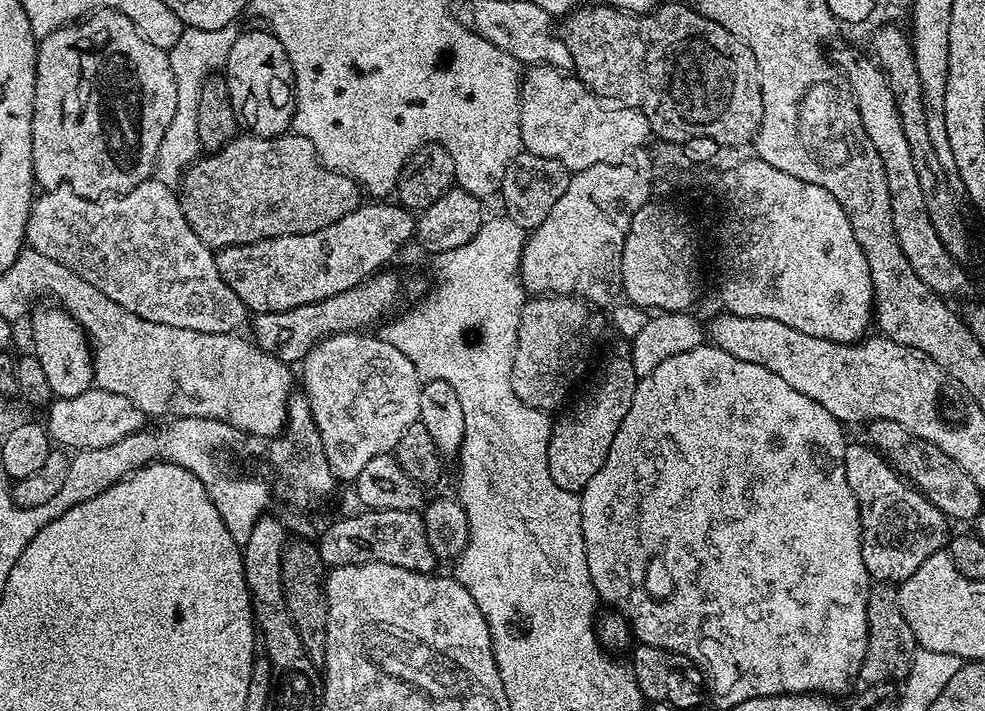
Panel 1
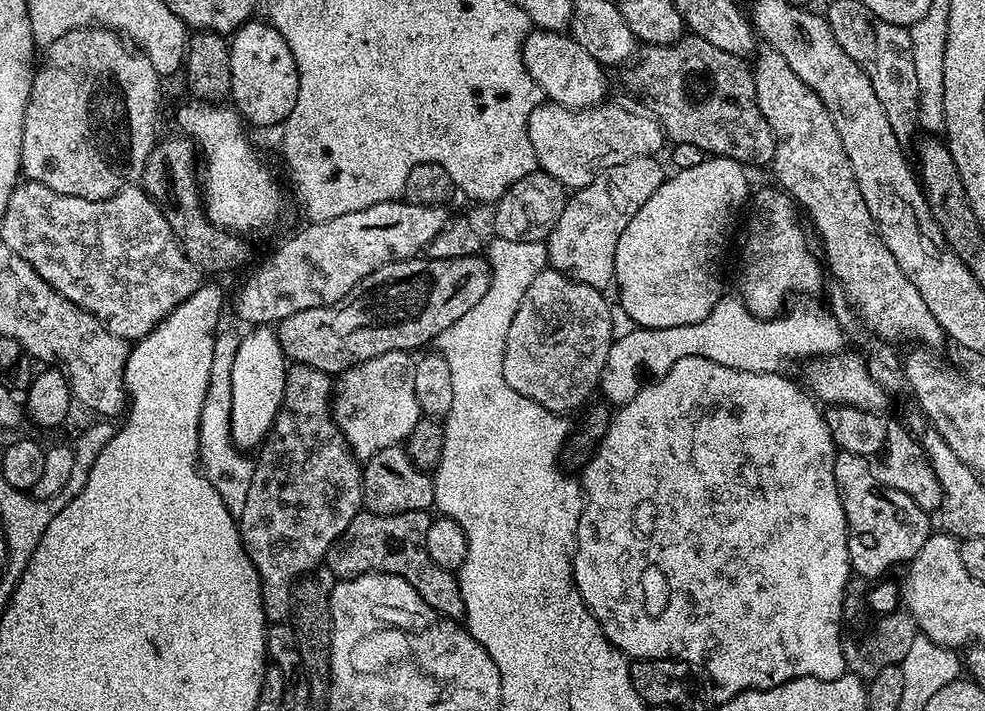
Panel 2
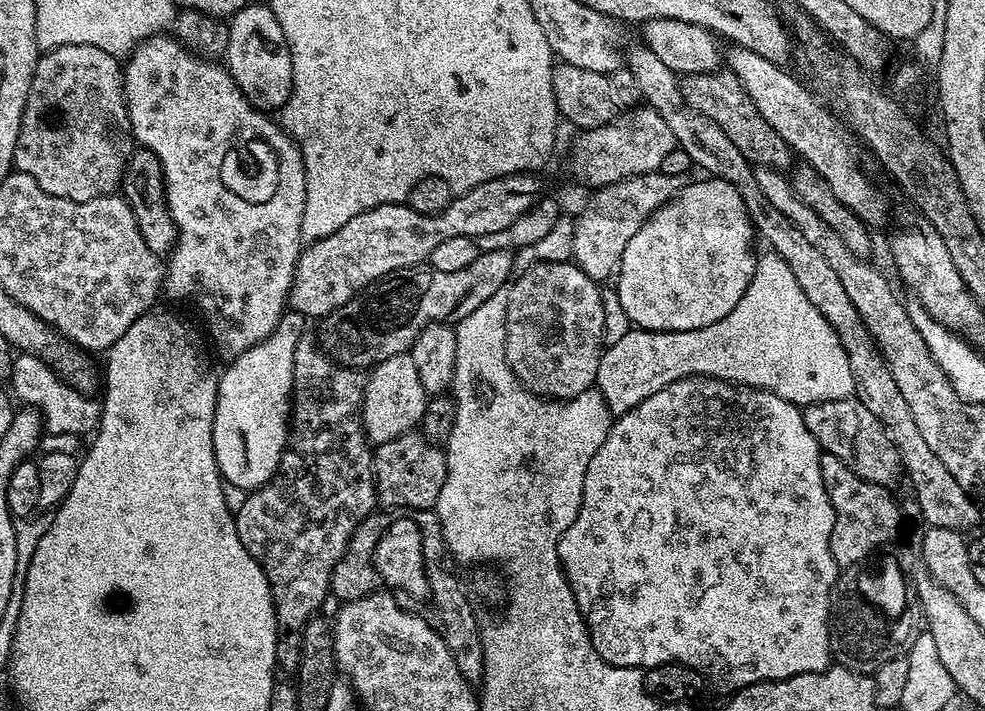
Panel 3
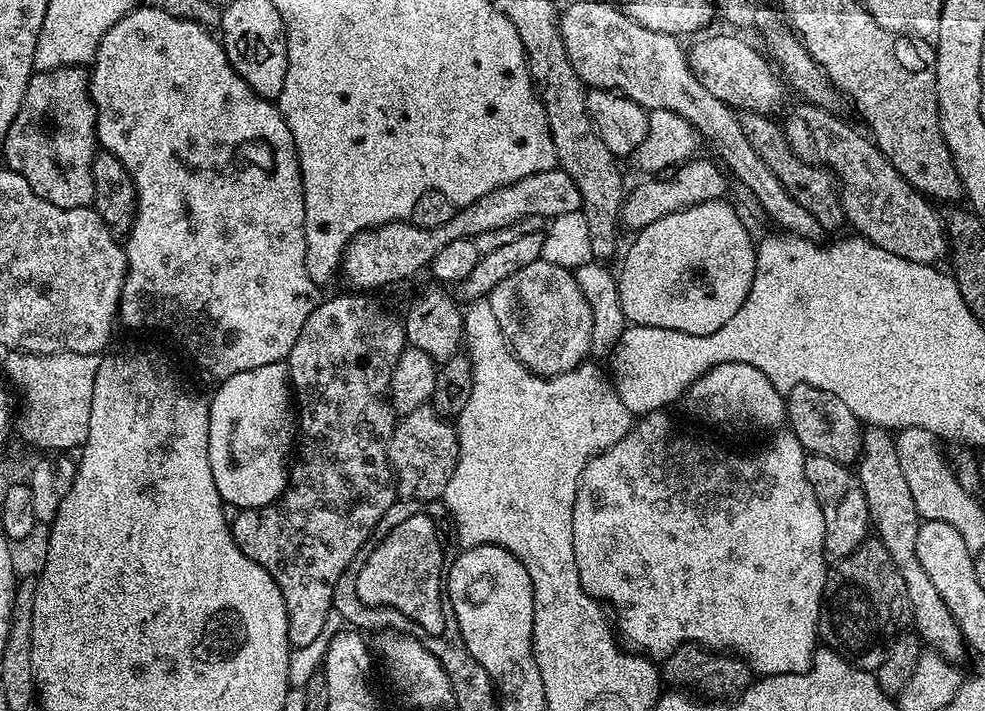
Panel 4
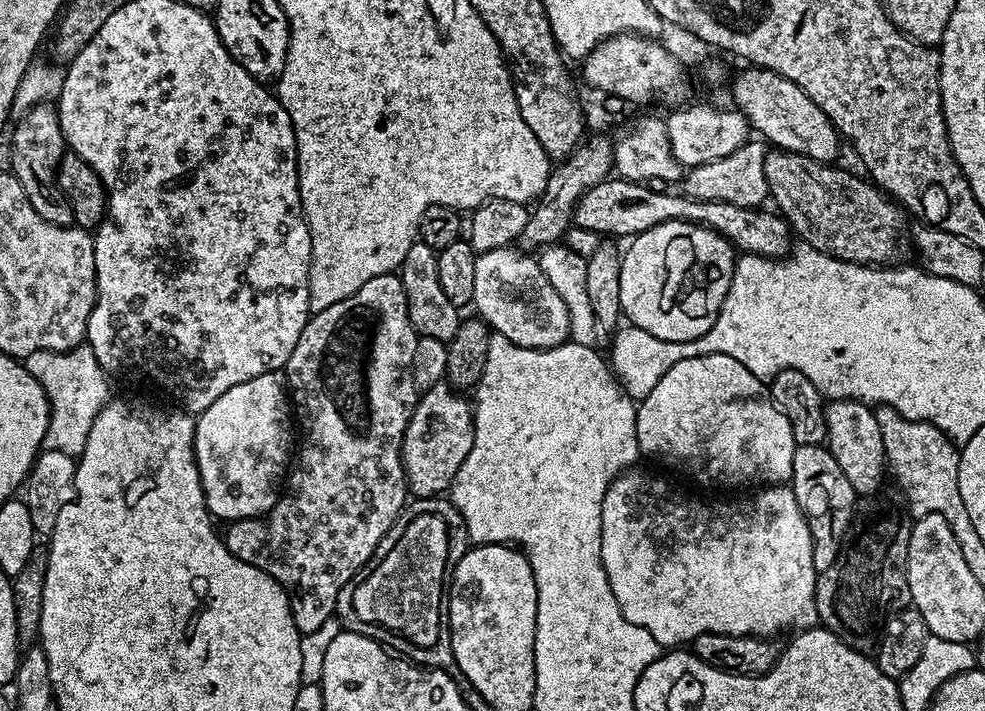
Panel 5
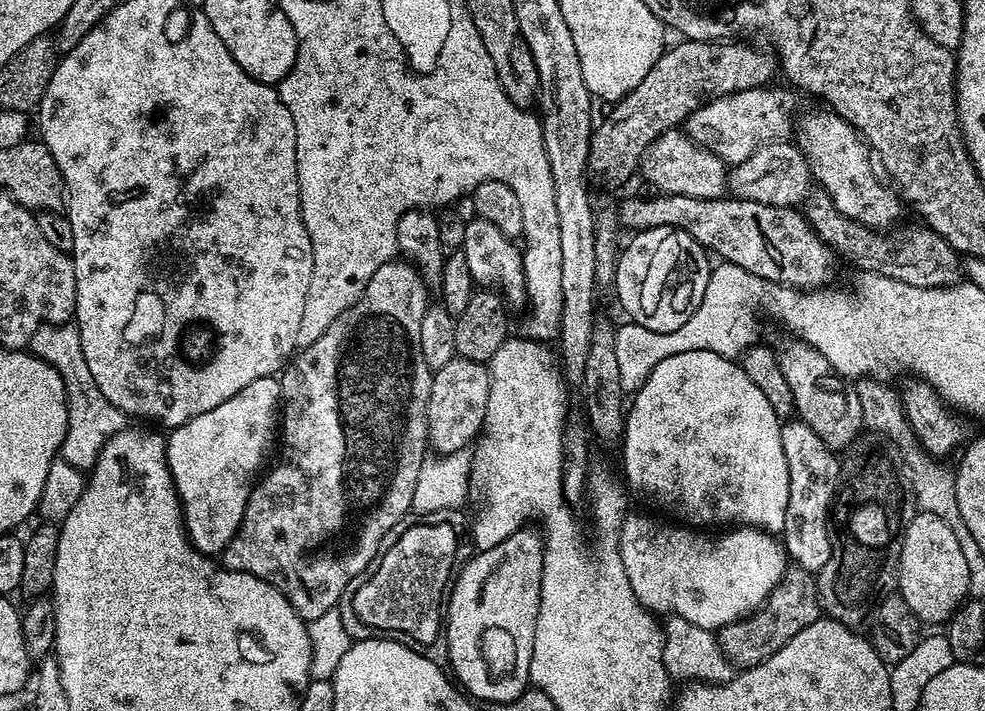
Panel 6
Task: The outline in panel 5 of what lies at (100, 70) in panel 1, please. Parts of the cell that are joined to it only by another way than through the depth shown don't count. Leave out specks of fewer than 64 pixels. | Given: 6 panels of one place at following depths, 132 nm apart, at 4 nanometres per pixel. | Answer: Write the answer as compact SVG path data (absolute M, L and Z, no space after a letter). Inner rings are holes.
M48 102L37 104L27 116L19 117L15 123L10 165L12 175L18 178L22 190L26 190L30 206L34 206L34 210L38 210L38 214L42 214L46 222L71 225L73 219L68 199L64 197L59 184L56 183L56 170L60 166L60 159L64 157L66 145L55 107Z

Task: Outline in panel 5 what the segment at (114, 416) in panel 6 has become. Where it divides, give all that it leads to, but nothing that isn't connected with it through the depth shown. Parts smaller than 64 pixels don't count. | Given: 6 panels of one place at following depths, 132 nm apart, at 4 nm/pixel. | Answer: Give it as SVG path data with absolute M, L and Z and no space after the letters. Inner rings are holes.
M86 342L71 348L69 352L38 350L23 357L22 363L34 378L38 378L50 402L50 422L46 426L43 450L58 450L61 454L78 458L86 446L86 438L90 438L90 426L94 426L94 418L98 418L110 399L110 380L102 366L98 366L94 350Z

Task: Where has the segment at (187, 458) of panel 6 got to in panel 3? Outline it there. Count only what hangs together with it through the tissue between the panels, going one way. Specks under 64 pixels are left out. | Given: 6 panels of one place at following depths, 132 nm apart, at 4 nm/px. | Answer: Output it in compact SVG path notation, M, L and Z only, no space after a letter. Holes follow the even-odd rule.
M288 310L280 317L278 326L258 346L250 346L241 356L227 365L228 369L218 376L216 385L216 413L214 414L214 454L225 481L239 488L260 488L278 470L278 462L288 445L290 431L290 401L292 375L294 374L294 350L296 343L305 335L306 318Z

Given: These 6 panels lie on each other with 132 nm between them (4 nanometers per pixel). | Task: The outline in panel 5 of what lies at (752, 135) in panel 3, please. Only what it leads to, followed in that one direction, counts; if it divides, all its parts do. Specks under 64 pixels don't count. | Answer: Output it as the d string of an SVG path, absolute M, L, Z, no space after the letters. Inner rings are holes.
M783 150L765 151L764 165L771 203L777 204L775 207L779 215L788 221L789 229L795 235L797 232L803 243L814 246L819 252L825 252L827 256L833 256L851 264L888 266L899 261L896 259L904 252L903 246L900 245L900 239L904 236L901 209L875 183L869 182L863 175L855 176L844 168L836 168L835 163L823 164L814 158L806 158L802 154Z

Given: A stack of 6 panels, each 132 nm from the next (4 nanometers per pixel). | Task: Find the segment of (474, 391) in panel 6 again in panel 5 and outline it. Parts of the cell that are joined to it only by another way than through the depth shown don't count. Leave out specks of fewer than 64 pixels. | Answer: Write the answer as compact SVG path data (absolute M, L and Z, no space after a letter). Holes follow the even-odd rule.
M447 382L435 384L419 393L400 451L408 491L413 497L447 493L462 462L466 462L466 454L470 454L470 446L474 446L474 404L471 399L463 400L460 396L463 395Z

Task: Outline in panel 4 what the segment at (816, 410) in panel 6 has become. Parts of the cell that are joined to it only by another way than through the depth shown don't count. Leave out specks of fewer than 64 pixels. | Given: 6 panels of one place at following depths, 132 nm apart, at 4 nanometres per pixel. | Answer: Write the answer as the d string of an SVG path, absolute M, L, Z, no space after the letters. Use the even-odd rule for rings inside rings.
M868 426L860 437L860 455L858 457L858 475L862 494L866 494L866 506L871 531L875 539L890 550L890 558L894 558L894 566L898 574L902 574L902 582L906 590L906 608L912 611L914 631L929 649L953 662L960 662L966 653L964 635L954 622L946 602L942 602L942 594L934 587L934 582L922 570L922 562L918 562L918 530L922 523L918 510L914 506L914 497L910 494L910 486L906 486L906 474L902 474L902 462L898 462L895 435L889 429Z

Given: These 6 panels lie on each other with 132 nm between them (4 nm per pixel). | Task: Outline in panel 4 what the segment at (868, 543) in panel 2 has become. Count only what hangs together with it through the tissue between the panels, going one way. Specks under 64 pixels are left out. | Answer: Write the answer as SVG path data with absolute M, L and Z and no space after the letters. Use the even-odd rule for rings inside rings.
M811 454L805 455L806 482L814 490L814 498L822 506L822 518L826 522L824 535L824 554L829 561L845 560L858 546L870 536L870 521L866 494L862 494L859 475L849 465L834 462L834 458L822 458Z

